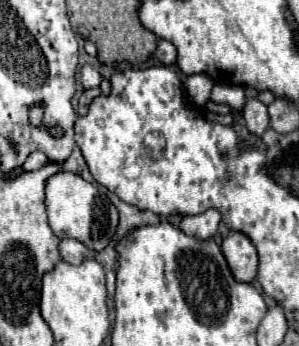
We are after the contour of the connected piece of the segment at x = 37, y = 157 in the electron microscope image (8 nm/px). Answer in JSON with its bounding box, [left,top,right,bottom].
[23,152,47,170]

